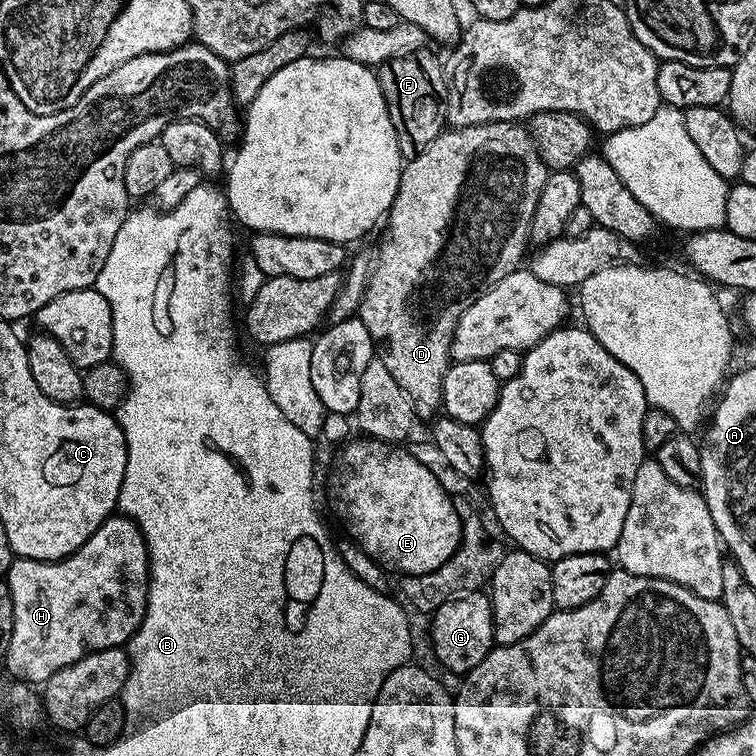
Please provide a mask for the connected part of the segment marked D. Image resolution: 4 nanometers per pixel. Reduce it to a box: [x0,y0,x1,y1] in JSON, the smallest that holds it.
[358,120,549,421]

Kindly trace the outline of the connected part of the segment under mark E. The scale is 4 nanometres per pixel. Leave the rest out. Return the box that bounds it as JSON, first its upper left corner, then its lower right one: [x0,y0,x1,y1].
[340,438,463,577]

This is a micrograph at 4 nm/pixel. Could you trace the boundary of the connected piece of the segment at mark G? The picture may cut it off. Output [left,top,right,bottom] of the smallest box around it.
[431,591,494,674]

